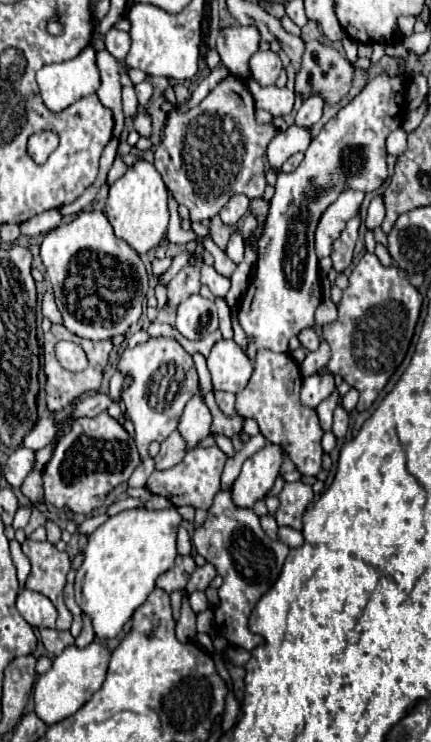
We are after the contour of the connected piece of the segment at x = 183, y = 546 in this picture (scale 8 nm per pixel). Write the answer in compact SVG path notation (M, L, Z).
M180 527L180 531L178 531L178 553L180 555L190 555L190 549L192 549L192 545L190 545L188 531L184 527Z

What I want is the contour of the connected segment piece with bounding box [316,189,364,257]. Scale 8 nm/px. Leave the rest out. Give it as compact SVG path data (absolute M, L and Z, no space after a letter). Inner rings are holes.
M344 191L322 215L316 229L316 253L318 257L326 257L332 251L332 243L340 237L346 221L356 215L364 199L362 191Z

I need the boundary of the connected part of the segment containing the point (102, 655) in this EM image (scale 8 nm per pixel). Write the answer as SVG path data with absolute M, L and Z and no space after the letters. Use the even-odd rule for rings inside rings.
M96 639L84 649L78 649L76 645L66 647L62 655L54 657L52 669L38 675L38 681L34 685L36 715L44 719L46 725L54 725L66 719L68 715L74 715L104 683L110 655L112 655L112 649L104 641L96 641Z

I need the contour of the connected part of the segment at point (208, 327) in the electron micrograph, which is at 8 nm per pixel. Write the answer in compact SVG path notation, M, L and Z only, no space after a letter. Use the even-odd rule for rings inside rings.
M190 295L178 305L176 329L190 341L200 341L218 329L216 305L202 295Z

